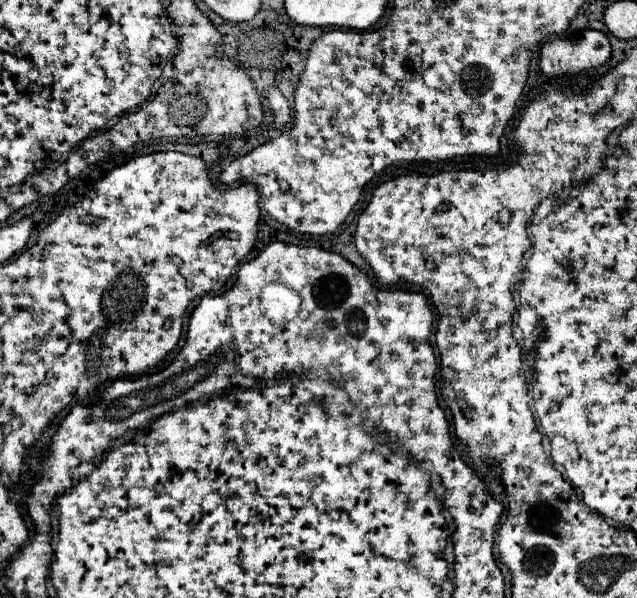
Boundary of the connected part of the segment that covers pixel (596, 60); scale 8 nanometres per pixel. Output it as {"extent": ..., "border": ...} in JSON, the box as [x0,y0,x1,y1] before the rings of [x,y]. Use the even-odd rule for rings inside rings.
{"extent":[540,29,612,77],"border":[[[586,29],[578,35],[552,39],[540,49],[540,69],[548,77],[580,73],[604,65],[610,59],[612,47],[602,31]]]}

